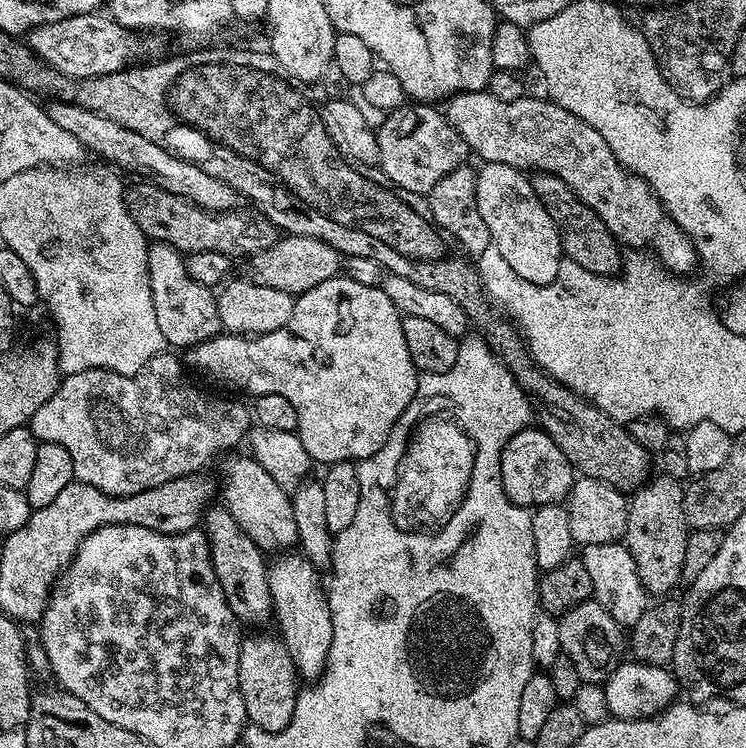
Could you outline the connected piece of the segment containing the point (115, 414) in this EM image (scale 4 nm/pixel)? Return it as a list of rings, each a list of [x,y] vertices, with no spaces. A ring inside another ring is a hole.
[[[168,350],[159,352],[154,358],[150,358],[150,362],[141,372],[136,372],[133,376],[119,376],[117,372],[111,372],[105,368],[91,368],[90,370],[82,370],[78,374],[64,376],[60,381],[60,385],[56,388],[56,393],[45,404],[38,406],[38,410],[33,414],[30,421],[33,436],[36,437],[37,441],[45,444],[61,444],[66,450],[66,454],[70,454],[70,462],[74,462],[76,480],[81,484],[94,486],[94,490],[102,490],[111,496],[138,494],[142,490],[150,490],[154,486],[162,486],[162,482],[170,482],[179,476],[190,476],[199,473],[203,469],[200,467],[207,460],[214,459],[219,452],[234,447],[239,440],[241,443],[247,437],[250,431],[250,408],[247,403],[239,404],[238,401],[227,400],[224,396],[211,396],[210,393],[203,392],[198,385],[191,384],[184,377],[185,365],[182,360],[182,365],[180,365],[179,358],[171,356],[171,354],[176,355]]]

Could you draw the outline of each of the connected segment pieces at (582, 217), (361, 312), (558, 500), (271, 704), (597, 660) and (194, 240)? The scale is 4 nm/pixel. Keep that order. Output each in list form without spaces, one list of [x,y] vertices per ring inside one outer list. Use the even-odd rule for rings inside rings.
[[[536,174],[531,177],[531,182],[534,193],[546,208],[546,214],[550,214],[554,226],[560,231],[561,253],[578,266],[599,276],[619,273],[622,268],[622,248],[612,237],[610,230],[606,230],[606,222],[602,222],[602,218],[598,218],[598,214],[590,210],[586,202],[579,200],[574,190],[570,190],[570,186],[566,186],[566,182],[558,177]]]
[[[347,274],[318,282],[318,286],[295,297],[286,326],[261,336],[237,339],[236,356],[232,356],[232,343],[233,337],[228,334],[203,340],[187,349],[187,363],[232,388],[252,392],[253,397],[282,394],[298,410],[296,432],[302,446],[306,446],[306,454],[320,466],[343,460],[359,462],[372,456],[416,396],[418,369],[410,358],[410,350],[406,350],[402,313],[390,302],[383,287],[362,286],[362,282],[354,282]]]
[[[536,426],[526,427],[510,438],[500,460],[500,475],[504,478],[504,492],[508,499],[521,506],[564,504],[578,479],[566,454],[562,454],[558,445]]]
[[[248,636],[240,641],[238,686],[246,706],[248,724],[267,732],[284,732],[294,716],[298,673],[283,639],[272,636]]]
[[[595,598],[574,606],[569,612],[563,613],[557,619],[558,642],[560,651],[568,657],[568,660],[578,670],[581,681],[586,684],[603,685],[604,679],[611,677],[616,667],[626,656],[626,632]],[[625,652],[625,656],[624,656]]]
[[[136,182],[126,192],[128,213],[138,222],[149,241],[168,244],[182,254],[200,251],[217,251],[231,258],[251,258],[262,250],[272,248],[278,239],[278,229],[271,220],[259,215],[247,216],[244,212],[208,212],[196,204],[183,200],[178,194],[170,194],[155,182]]]

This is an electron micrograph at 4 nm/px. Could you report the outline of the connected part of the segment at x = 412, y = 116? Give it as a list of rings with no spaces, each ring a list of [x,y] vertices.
[[[406,102],[395,112],[388,114],[380,127],[376,128],[378,138],[378,165],[385,181],[402,190],[427,194],[446,174],[461,167],[470,156],[468,144],[454,130],[447,115],[439,107],[428,102]]]

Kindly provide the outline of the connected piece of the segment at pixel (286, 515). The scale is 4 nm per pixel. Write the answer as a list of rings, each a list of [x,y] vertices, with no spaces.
[[[244,454],[244,456],[234,457],[225,466],[224,472],[224,484],[222,480],[223,507],[228,509],[234,522],[238,522],[238,526],[242,526],[244,533],[258,545],[260,551],[265,554],[280,554],[285,550],[295,549],[298,544],[298,526],[294,523],[294,506],[291,495],[285,492],[282,486],[278,486],[278,482],[274,482],[274,478],[270,478],[270,474],[266,474],[266,470],[262,470],[262,466],[252,459],[251,455]]]

